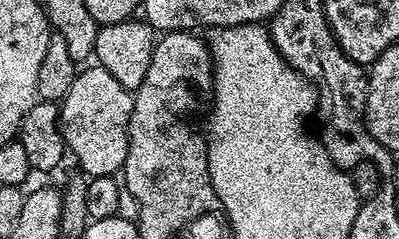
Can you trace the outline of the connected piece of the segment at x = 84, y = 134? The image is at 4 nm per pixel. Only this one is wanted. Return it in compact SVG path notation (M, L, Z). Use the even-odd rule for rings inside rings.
M101 66L83 67L72 82L72 90L60 102L62 136L69 155L86 171L87 177L121 173L128 158L130 115L134 105L131 89L120 86Z

